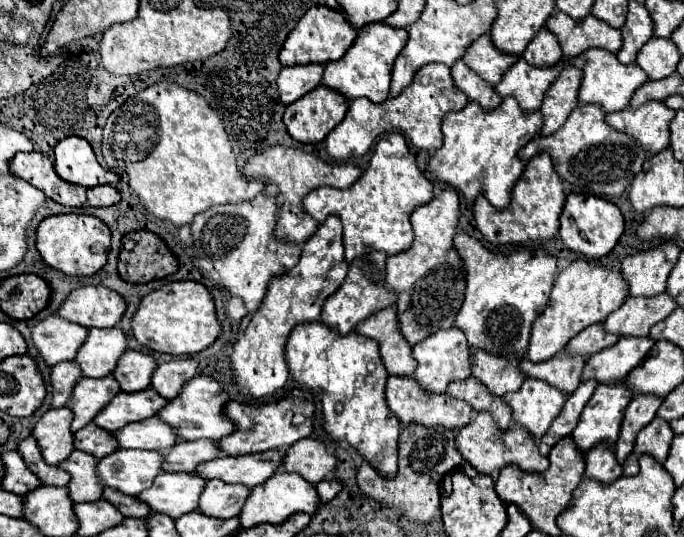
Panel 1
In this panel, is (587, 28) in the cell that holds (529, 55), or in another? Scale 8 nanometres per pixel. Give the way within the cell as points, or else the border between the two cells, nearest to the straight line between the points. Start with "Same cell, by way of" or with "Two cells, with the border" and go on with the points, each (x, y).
Two cells, with the border (543, 28), (550, 31), (552, 35), (556, 36), (556, 39), (558, 40), (560, 47), (562, 48), (562, 59), (564, 61)

